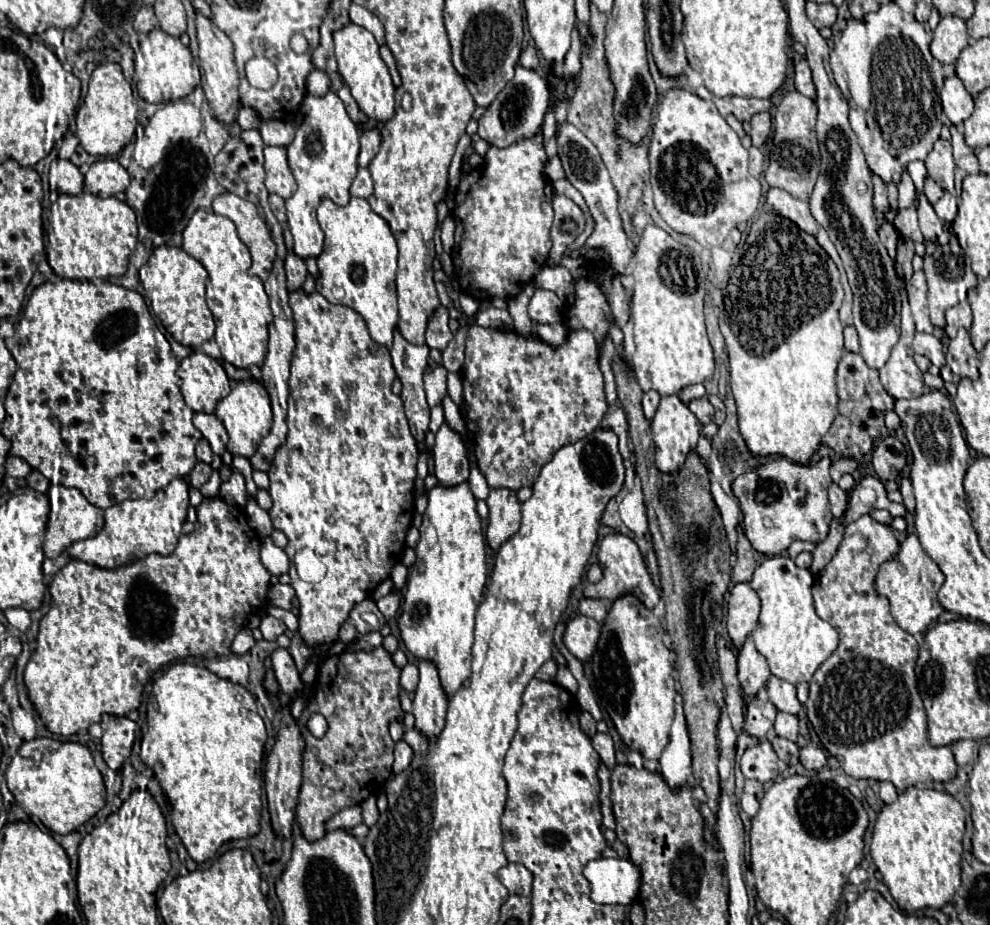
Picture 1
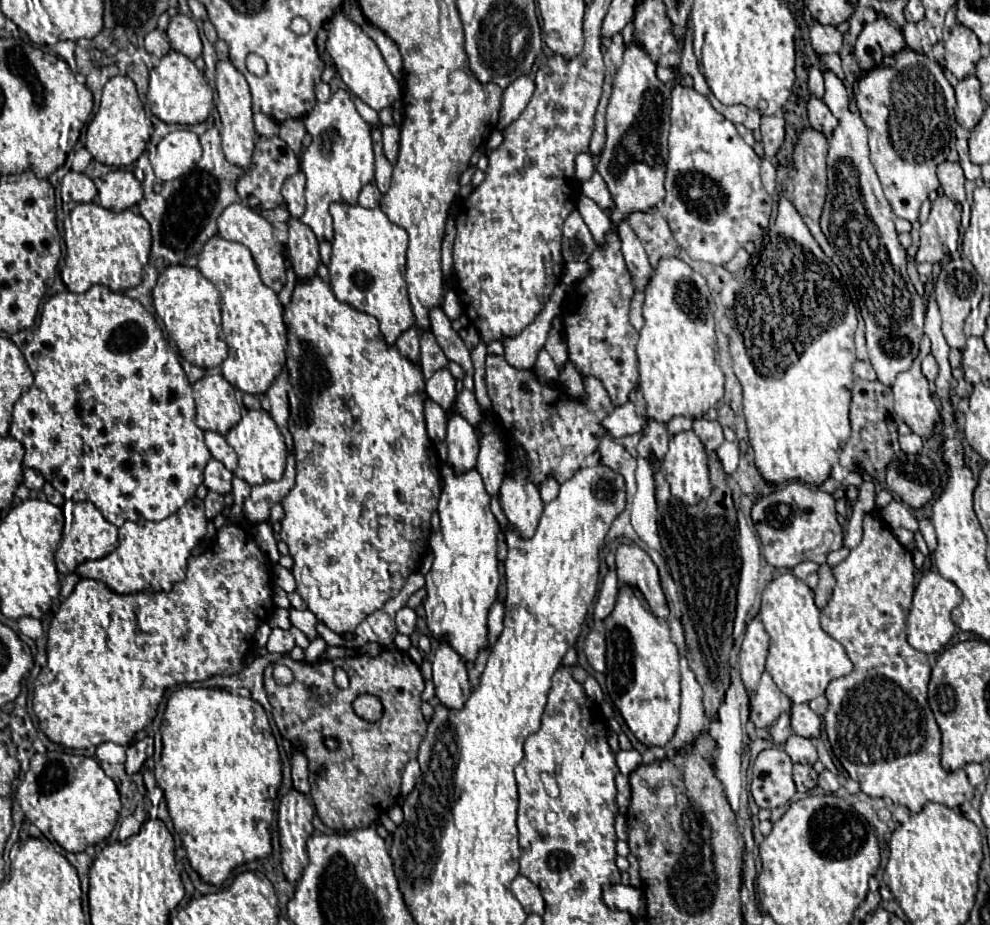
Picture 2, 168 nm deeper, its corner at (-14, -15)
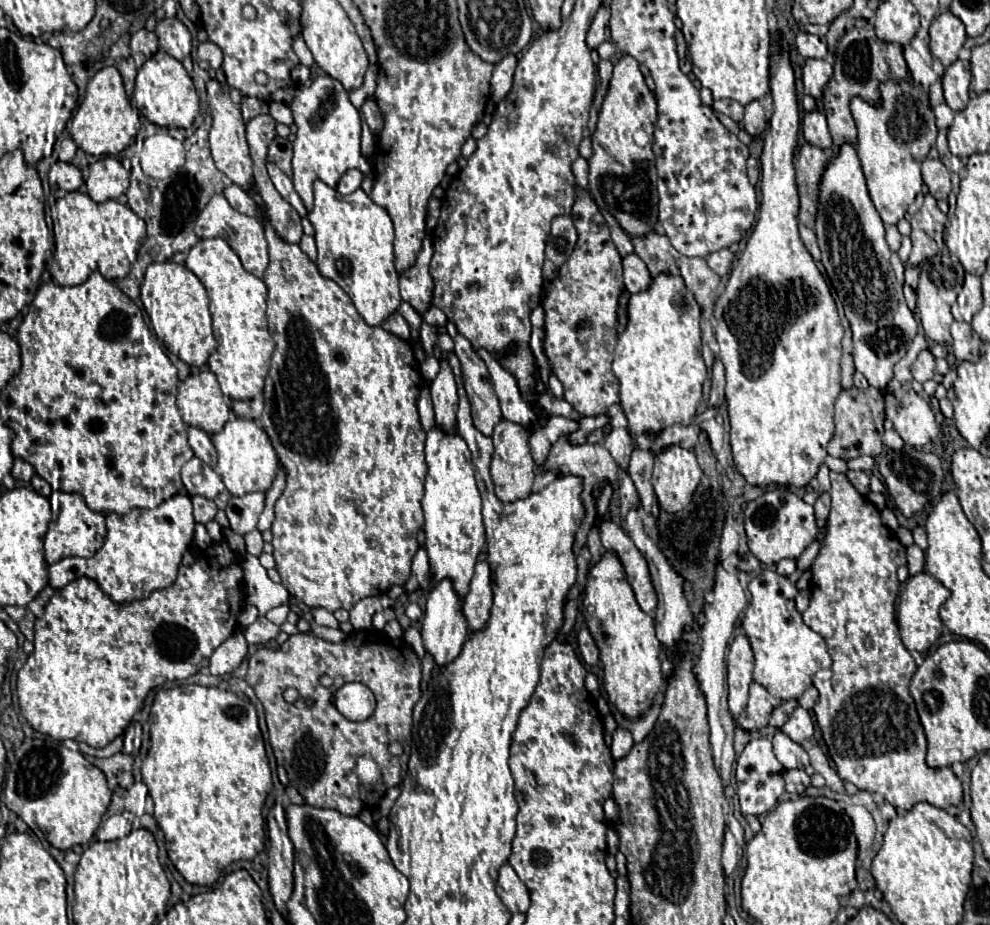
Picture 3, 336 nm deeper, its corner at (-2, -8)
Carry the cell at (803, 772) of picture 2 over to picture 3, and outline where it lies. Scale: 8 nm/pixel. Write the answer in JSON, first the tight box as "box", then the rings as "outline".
{"box":[785,770,811,796],"outline":[[[787,770],[787,772],[785,772],[787,792],[803,796],[803,794],[805,794],[805,788],[807,788],[809,784],[811,784],[811,778],[807,776],[805,770]]]}

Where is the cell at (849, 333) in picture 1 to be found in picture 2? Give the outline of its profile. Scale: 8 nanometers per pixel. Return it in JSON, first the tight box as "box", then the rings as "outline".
{"box":[853,361,877,381],"outline":[[[867,361],[855,363],[855,365],[853,365],[853,371],[855,371],[855,375],[857,375],[859,379],[867,379],[867,381],[875,381],[875,379],[877,379],[871,363],[867,363]]]}

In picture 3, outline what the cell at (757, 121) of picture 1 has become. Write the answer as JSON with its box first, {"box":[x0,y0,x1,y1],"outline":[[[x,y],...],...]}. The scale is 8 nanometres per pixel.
{"box":[743,100,767,136],"outline":[[[753,100],[751,104],[745,106],[745,118],[743,118],[743,126],[751,136],[761,136],[767,128],[767,116],[765,116],[765,108]]]}

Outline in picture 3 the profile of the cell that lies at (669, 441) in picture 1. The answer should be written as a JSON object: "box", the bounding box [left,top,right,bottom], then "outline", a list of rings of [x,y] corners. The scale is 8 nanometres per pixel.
{"box":[653,444,703,512],"outline":[[[677,444],[667,446],[655,454],[653,486],[659,506],[667,512],[679,512],[689,502],[703,472],[697,464],[695,452]]]}

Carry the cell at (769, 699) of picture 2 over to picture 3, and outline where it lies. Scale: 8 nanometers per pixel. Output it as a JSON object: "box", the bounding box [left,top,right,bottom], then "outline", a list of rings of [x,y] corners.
{"box":[737,682,781,732],"outline":[[[753,682],[749,686],[749,702],[747,702],[745,710],[741,712],[741,716],[737,718],[737,722],[741,724],[741,728],[745,728],[749,732],[759,730],[759,728],[767,726],[767,720],[769,720],[773,708],[777,708],[779,704],[781,704],[779,698],[771,696],[767,692],[767,688]]]}

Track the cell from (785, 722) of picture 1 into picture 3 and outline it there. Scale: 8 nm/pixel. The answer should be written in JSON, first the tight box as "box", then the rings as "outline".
{"box":[773,730,809,770],"outline":[[[781,730],[773,736],[773,752],[775,752],[777,760],[787,770],[789,768],[805,768],[809,764],[809,754],[803,750],[803,746],[797,744],[797,742],[793,742]]]}

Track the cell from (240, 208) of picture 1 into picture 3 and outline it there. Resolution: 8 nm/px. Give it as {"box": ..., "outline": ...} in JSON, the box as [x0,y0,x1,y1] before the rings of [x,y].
{"box":[195,194,269,278],"outline":[[[215,194],[209,204],[205,206],[205,210],[199,214],[197,224],[195,224],[195,232],[199,238],[223,238],[239,256],[243,268],[251,274],[255,274],[257,278],[263,278],[265,268],[269,264],[269,254],[267,254],[267,240],[263,234],[263,226],[259,222],[259,218],[249,218],[239,214],[235,208],[231,208],[231,204],[227,202],[227,198],[223,194]]]}

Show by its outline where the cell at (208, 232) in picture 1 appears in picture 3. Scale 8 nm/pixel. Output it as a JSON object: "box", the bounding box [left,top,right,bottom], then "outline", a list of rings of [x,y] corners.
{"box":[185,238,275,400],"outline":[[[207,238],[199,240],[187,254],[185,266],[203,282],[207,296],[209,296],[209,312],[213,318],[213,336],[217,340],[217,352],[209,356],[209,370],[217,376],[217,382],[221,384],[223,394],[229,400],[251,400],[257,394],[263,392],[263,382],[267,376],[267,368],[271,362],[271,354],[275,348],[275,342],[267,328],[267,286],[261,278],[249,274],[243,266],[239,256],[231,250],[231,246],[223,238]]]}

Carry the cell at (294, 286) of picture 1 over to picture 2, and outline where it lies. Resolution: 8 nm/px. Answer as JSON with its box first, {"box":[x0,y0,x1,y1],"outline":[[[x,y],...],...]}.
{"box":[287,217,319,281],"outline":[[[291,217],[287,225],[289,225],[289,239],[287,239],[289,257],[299,281],[305,281],[317,273],[319,241],[315,233],[305,223],[301,223],[301,219]]]}

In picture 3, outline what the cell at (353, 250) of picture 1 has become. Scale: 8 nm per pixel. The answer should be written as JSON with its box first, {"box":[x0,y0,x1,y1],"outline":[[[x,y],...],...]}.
{"box":[309,180,401,326],"outline":[[[321,180],[315,182],[315,208],[309,212],[317,240],[317,268],[337,282],[353,300],[369,326],[381,326],[401,304],[399,274],[393,264],[393,222],[361,188],[349,196],[339,194]]]}

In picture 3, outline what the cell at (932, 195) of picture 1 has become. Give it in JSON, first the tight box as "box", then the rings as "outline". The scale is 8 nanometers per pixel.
{"box":[907,194,947,266],"outline":[[[927,194],[921,210],[911,218],[911,240],[913,250],[907,260],[909,266],[917,266],[923,260],[929,260],[945,247],[944,230],[947,216],[939,210],[937,200]]]}

